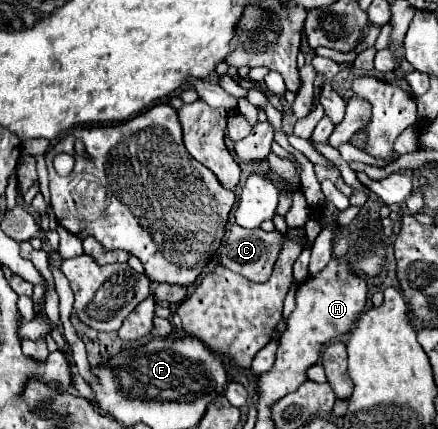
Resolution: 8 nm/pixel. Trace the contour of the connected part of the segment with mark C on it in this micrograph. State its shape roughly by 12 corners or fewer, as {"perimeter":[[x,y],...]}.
{"perimeter":[[233,224],[221,264],[265,282],[283,234]]}

